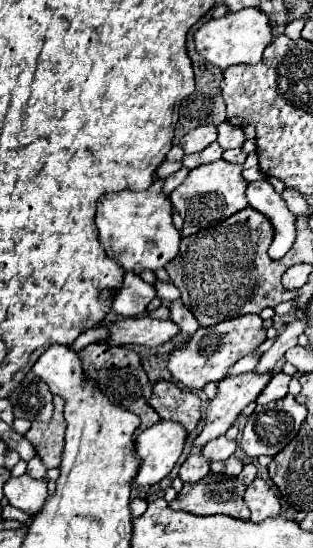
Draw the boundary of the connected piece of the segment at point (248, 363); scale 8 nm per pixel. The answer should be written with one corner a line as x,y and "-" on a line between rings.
249,354
249,356
241,358
235,366
231,366
229,374
239,374
239,372
251,372
251,370
255,370
259,358
261,358
261,354

